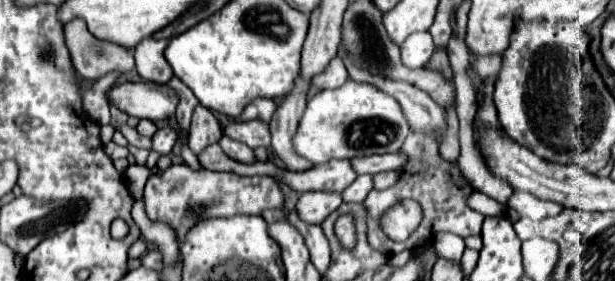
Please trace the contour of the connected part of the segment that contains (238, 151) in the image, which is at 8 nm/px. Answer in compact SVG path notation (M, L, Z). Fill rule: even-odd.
M223 136L223 138L219 140L219 146L225 150L227 156L231 156L231 158L237 160L237 162L255 164L255 160L257 160L255 154L253 154L253 150L251 150L249 146L245 146L245 144L237 142L237 140L231 140L231 138L227 138L227 136Z

